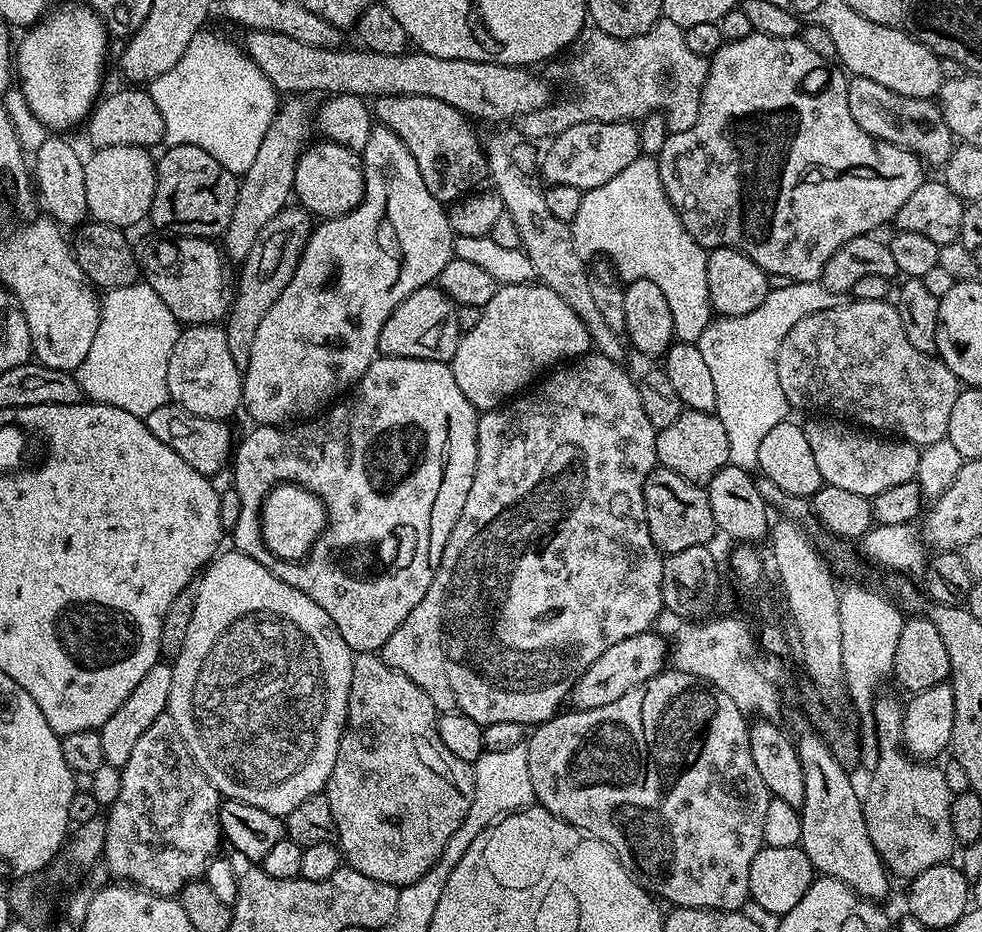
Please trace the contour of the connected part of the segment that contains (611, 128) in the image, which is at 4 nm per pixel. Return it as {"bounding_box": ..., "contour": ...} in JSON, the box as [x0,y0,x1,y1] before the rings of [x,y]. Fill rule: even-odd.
{"bounding_box":[539,120,642,190],"contour":[[[623,120],[622,122],[582,122],[570,126],[560,136],[555,137],[543,149],[542,159],[540,162],[539,175],[545,176],[548,184],[557,184],[558,186],[578,186],[582,190],[597,188],[602,186],[602,182],[610,182],[614,174],[619,174],[621,170],[626,170],[630,162],[634,162],[642,155],[640,143],[638,142],[638,127],[635,123]]]}

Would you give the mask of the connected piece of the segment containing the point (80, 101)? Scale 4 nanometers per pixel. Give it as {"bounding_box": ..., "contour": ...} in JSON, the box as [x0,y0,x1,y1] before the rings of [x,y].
{"bounding_box":[14,2,110,130],"contour":[[[80,2],[80,4],[64,4],[61,8],[53,7],[21,36],[24,37],[18,40],[14,48],[14,76],[18,81],[18,89],[25,96],[34,116],[48,130],[64,130],[60,128],[72,128],[75,124],[83,125],[101,95],[104,55],[108,52],[108,40],[110,41],[108,29],[87,3]]]}

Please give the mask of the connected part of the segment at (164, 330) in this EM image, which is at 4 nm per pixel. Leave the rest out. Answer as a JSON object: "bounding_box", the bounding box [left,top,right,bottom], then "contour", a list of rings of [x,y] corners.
{"bounding_box":[74,282,182,418],"contour":[[[146,282],[107,289],[100,302],[100,321],[94,342],[90,342],[90,350],[86,353],[82,366],[78,366],[74,373],[85,397],[98,404],[118,406],[118,410],[126,410],[126,414],[141,418],[158,410],[158,406],[169,403],[170,350],[174,350],[174,342],[178,342],[181,331],[182,325],[174,318],[174,314],[170,314],[170,306],[166,306],[166,302],[162,302],[162,298],[158,298],[158,294],[154,294],[154,290]]]}

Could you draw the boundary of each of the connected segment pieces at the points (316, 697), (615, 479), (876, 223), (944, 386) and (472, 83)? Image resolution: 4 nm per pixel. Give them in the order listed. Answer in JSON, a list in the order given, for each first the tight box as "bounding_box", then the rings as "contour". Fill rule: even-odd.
[{"bounding_box":[167,550,353,818],"contour":[[[235,550],[221,551],[204,569],[198,583],[198,602],[194,602],[194,618],[190,618],[190,631],[186,633],[186,642],[172,664],[167,715],[174,718],[174,726],[178,726],[178,734],[182,734],[188,753],[196,760],[197,766],[204,771],[206,778],[221,797],[241,800],[250,806],[258,806],[258,810],[266,810],[283,818],[305,798],[324,792],[328,787],[328,779],[334,770],[334,758],[338,758],[344,725],[348,722],[353,650],[346,646],[346,642],[342,642],[338,626],[330,622],[330,614],[326,614],[326,610],[322,610],[322,606],[318,606],[314,598],[306,598],[306,594],[302,594],[302,590],[294,590],[294,586],[286,586],[286,582],[274,578],[274,574],[266,570],[266,566],[254,562],[254,558],[246,558],[246,554]]]},{"bounding_box":[378,350,664,726],"contour":[[[592,350],[549,371],[539,383],[503,406],[479,413],[476,421],[478,458],[474,482],[470,486],[470,494],[466,494],[466,506],[462,506],[462,514],[458,514],[458,522],[454,522],[454,530],[450,530],[450,538],[446,542],[446,550],[442,550],[440,565],[434,574],[434,582],[430,582],[430,590],[422,594],[422,602],[418,602],[418,606],[406,614],[406,622],[402,622],[402,626],[390,634],[378,653],[388,668],[406,674],[414,686],[426,690],[437,713],[466,714],[466,718],[474,718],[474,722],[482,726],[494,722],[518,722],[525,726],[545,724],[561,711],[560,703],[571,697],[578,678],[586,674],[598,654],[610,650],[610,646],[614,646],[614,642],[622,642],[622,638],[634,638],[649,631],[662,613],[664,556],[650,538],[644,509],[644,483],[653,468],[657,467],[658,429],[652,425],[650,418],[646,418],[646,410],[642,410],[637,381],[634,376],[632,380],[631,374],[622,367],[621,363]]]},{"bounding_box":[655,32,926,282],"contour":[[[753,32],[752,35],[742,38],[741,40],[729,40],[713,54],[708,60],[708,77],[704,83],[702,90],[702,98],[700,99],[700,109],[698,110],[698,118],[694,122],[694,126],[690,126],[690,130],[682,130],[669,134],[666,138],[666,146],[662,146],[659,156],[655,157],[658,166],[658,174],[662,178],[662,186],[666,190],[666,198],[674,206],[674,210],[678,214],[678,218],[682,222],[682,226],[686,226],[686,230],[691,236],[700,243],[705,250],[713,248],[733,248],[742,254],[746,254],[746,258],[750,258],[755,262],[762,271],[768,275],[784,274],[792,281],[801,280],[802,282],[810,282],[811,280],[819,281],[822,270],[826,266],[826,262],[830,262],[830,258],[834,258],[834,254],[842,246],[846,246],[846,242],[850,242],[850,238],[858,238],[875,233],[875,228],[880,228],[884,223],[895,221],[898,210],[902,208],[902,202],[906,202],[906,198],[910,198],[910,194],[914,194],[914,190],[918,190],[918,186],[924,183],[926,179],[925,165],[919,156],[914,155],[910,150],[906,150],[902,146],[894,146],[890,142],[882,142],[878,138],[874,138],[870,134],[866,134],[866,130],[862,130],[862,126],[858,126],[858,122],[854,122],[854,114],[850,114],[850,98],[848,97],[849,77],[846,75],[845,69],[839,63],[827,60],[814,54],[814,50],[810,50],[810,46],[806,46],[806,42],[802,42],[799,38],[791,36],[790,38],[770,38],[761,32]]]},{"bounding_box":[776,300,962,446],"contour":[[[852,300],[851,302],[842,302],[830,310],[810,314],[806,318],[802,318],[802,322],[795,324],[790,330],[790,334],[786,334],[786,338],[782,338],[782,346],[778,346],[778,358],[776,359],[778,362],[778,382],[782,386],[782,394],[786,394],[789,409],[801,408],[804,412],[812,412],[808,414],[835,414],[837,417],[847,418],[873,433],[891,434],[893,437],[906,440],[917,446],[933,444],[945,439],[950,426],[950,410],[954,410],[954,402],[962,391],[962,385],[957,380],[956,375],[944,365],[943,360],[935,355],[920,353],[913,347],[913,344],[909,343],[905,331],[902,330],[901,319],[896,307],[895,303],[888,300],[879,300],[878,302]]]},{"bounding_box":[242,30,554,121],"contour":[[[248,30],[243,33],[242,47],[247,56],[252,59],[254,66],[258,66],[258,70],[262,70],[262,74],[266,74],[266,78],[270,78],[270,82],[276,87],[277,93],[280,94],[313,94],[312,92],[328,92],[324,94],[335,94],[338,96],[359,96],[361,98],[375,98],[378,96],[421,96],[422,98],[438,98],[438,102],[446,102],[450,106],[454,106],[454,110],[458,110],[462,115],[471,118],[473,121],[479,120],[512,120],[515,121],[521,116],[530,114],[539,108],[546,108],[553,103],[554,95],[548,89],[548,84],[540,76],[535,76],[535,71],[529,70],[524,66],[515,64],[495,64],[494,62],[474,62],[473,60],[463,60],[462,58],[438,58],[434,54],[426,54],[419,50],[407,50],[400,56],[394,54],[378,54],[367,50],[359,50],[360,52],[344,52],[345,50],[319,48],[318,46],[310,46],[306,42],[298,42],[294,38],[286,38],[286,34],[274,34],[270,30]]]}]

